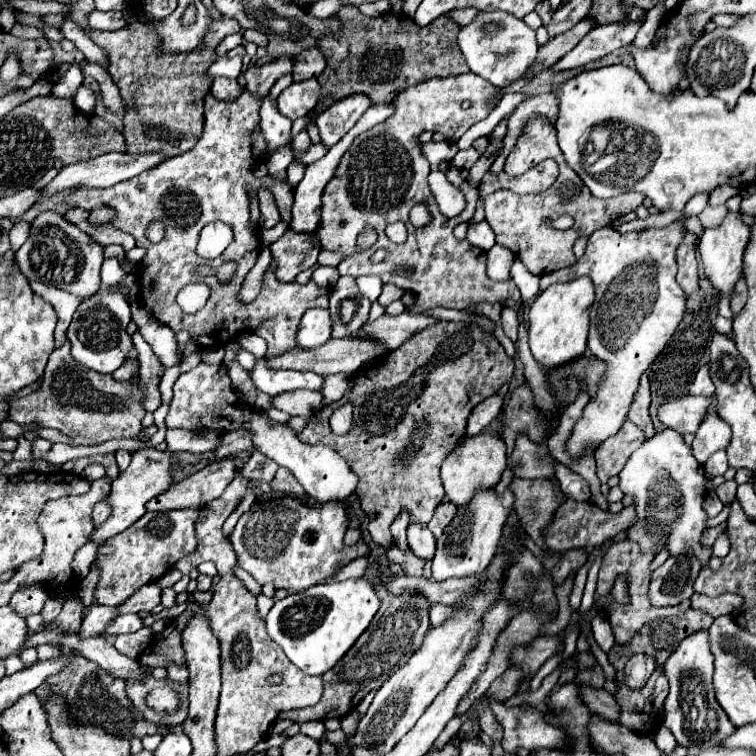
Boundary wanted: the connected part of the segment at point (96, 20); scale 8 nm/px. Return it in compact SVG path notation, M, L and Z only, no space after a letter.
M92 11L88 17L88 23L92 29L100 29L100 31L116 31L120 27L126 25L124 13L116 11L116 13L104 13L104 11Z

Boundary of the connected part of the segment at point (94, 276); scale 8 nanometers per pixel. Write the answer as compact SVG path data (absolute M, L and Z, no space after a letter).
M44 211L34 219L30 237L16 253L16 263L30 281L40 281L44 285L70 291L78 297L92 297L98 293L102 261L104 247L54 211Z

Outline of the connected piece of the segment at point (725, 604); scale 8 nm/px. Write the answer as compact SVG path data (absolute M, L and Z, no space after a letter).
M694 593L691 597L691 607L694 609L702 609L706 613L710 613L712 617L720 617L720 615L728 615L732 611L736 611L742 605L742 597L740 595L720 595L720 597L706 597Z

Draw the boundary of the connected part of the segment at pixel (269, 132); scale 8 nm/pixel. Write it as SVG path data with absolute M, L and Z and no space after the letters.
M266 97L260 107L260 131L268 147L266 159L270 159L272 153L276 153L280 147L292 145L290 129L292 129L292 121L278 111L276 103L270 97Z

